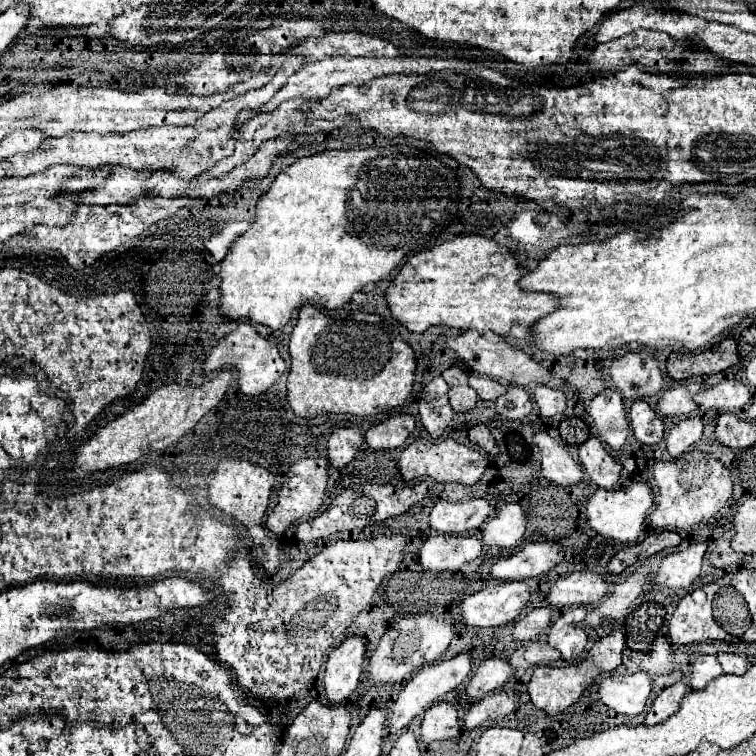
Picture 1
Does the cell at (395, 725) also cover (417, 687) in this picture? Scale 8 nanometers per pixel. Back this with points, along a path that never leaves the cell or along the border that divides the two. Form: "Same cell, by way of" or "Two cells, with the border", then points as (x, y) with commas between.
Same cell, by way of (400, 721)

